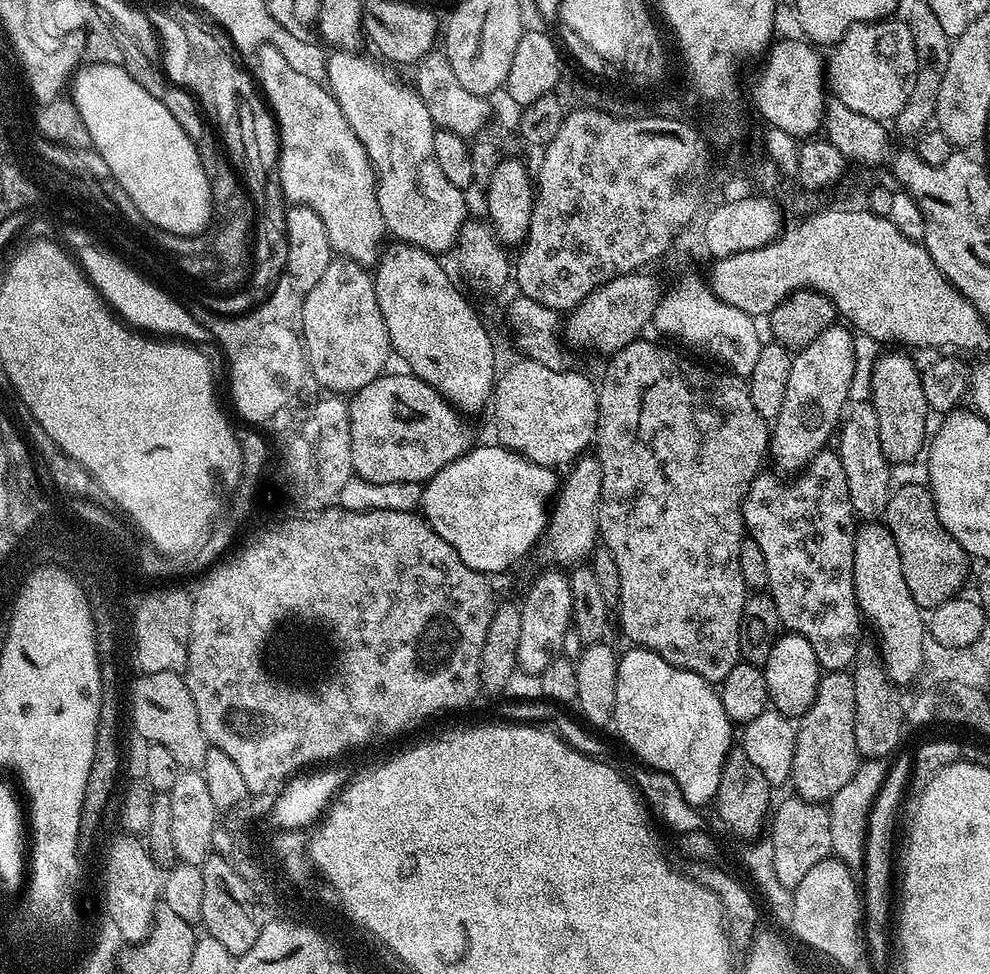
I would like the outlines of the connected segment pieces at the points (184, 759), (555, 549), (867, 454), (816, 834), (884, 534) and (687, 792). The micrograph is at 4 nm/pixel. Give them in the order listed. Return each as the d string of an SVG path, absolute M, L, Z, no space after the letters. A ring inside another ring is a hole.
M145 672L137 677L132 684L132 720L137 734L148 744L166 746L181 769L203 769L210 745L183 675L180 672Z
M584 454L571 465L572 473L568 481L561 483L558 495L550 508L546 527L538 541L538 553L545 560L545 565L559 566L568 570L581 562L587 561L592 555L592 549L598 543L598 505L600 504L600 486L602 474L600 461L595 455Z
M870 402L854 404L847 409L838 428L841 438L838 455L846 470L846 486L850 490L853 513L857 517L864 516L860 518L880 518L884 515L890 489L893 487L893 469L882 454L882 442L878 438L878 414L874 406Z
M791 798L775 805L770 816L772 824L772 865L778 882L793 890L818 866L818 862L829 859L832 843L830 842L830 814L824 804L815 804L809 800Z
M864 522L857 527L854 586L861 617L876 623L876 632L880 635L879 655L890 680L896 686L910 683L924 668L926 620L914 598L910 598L910 590L906 590L906 578L902 578L902 558L898 558L898 542L894 542L894 534L890 534L887 523Z
M635 646L627 650L628 656L621 655L617 666L617 701L612 716L617 734L645 760L643 763L649 769L669 775L680 787L686 802L711 805L716 799L723 764L734 747L734 725L722 706L719 691L698 674L670 666L670 662L650 650Z

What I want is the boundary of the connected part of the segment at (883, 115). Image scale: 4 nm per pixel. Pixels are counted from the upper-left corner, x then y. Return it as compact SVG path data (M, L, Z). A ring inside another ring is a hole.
M896 19L857 21L835 45L826 68L835 99L855 113L881 122L894 120L905 108L917 80L917 50L913 35L907 21Z

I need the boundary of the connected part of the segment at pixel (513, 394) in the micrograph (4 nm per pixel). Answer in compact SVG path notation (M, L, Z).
M527 358L520 360L501 373L493 391L492 411L497 441L538 465L551 468L569 465L595 439L597 387L578 372L548 368Z

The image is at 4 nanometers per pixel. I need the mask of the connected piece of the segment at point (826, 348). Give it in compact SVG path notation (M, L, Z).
M840 327L822 330L822 334L818 334L818 338L810 342L810 346L799 349L792 357L790 382L786 382L786 402L782 402L782 410L770 428L770 460L781 468L781 473L792 474L803 469L827 445L828 439L841 423L842 413L849 403L848 391L851 390L852 379L856 376L856 344L852 341L853 333L847 327Z

